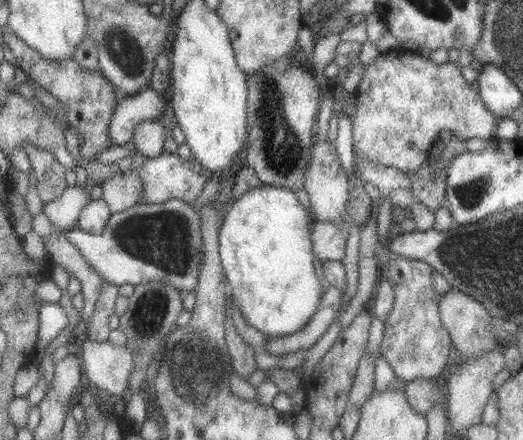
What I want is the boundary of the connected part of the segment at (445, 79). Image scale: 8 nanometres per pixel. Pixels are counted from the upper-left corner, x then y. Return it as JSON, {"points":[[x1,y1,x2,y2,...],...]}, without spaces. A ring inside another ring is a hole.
{"points":[[399,48,379,53,372,63,364,65,353,97,356,105,356,111,350,118,353,154,405,174,412,173,426,160,432,144,442,130,448,130,458,140,466,141,469,138,488,140,495,136,497,119,484,108,481,98,472,90,471,84,464,80,454,61,435,64,428,60,428,57,424,58,411,50]]}

